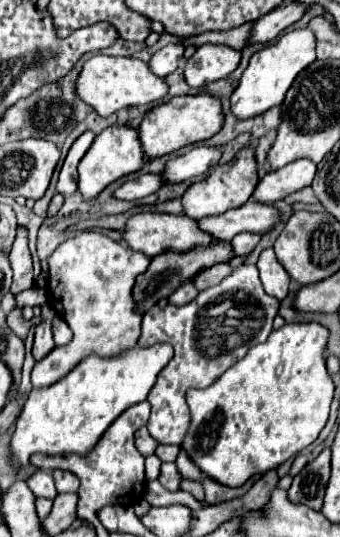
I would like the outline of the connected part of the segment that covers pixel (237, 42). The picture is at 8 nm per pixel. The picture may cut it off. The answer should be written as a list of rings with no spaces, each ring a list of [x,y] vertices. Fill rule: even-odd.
[[[243,24],[235,30],[227,30],[227,32],[205,32],[205,34],[199,34],[195,38],[185,38],[183,44],[189,46],[189,44],[195,44],[195,46],[201,46],[201,44],[227,44],[231,48],[237,48],[241,50],[245,44],[247,44],[247,36],[251,36],[251,24]]]

